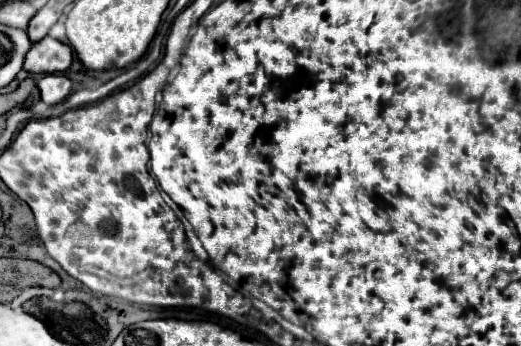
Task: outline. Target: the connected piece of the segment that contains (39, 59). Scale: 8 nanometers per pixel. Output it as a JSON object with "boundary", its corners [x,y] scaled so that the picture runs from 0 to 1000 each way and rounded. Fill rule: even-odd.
{"boundary":[[[84,107],[61,124],[46,171],[46,205],[54,211],[111,211],[127,205],[138,182],[138,142],[100,107]]]}

